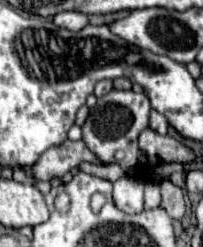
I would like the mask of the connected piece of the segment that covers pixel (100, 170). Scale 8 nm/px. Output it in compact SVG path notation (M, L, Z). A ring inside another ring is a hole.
M82 162L78 168L80 168L82 172L88 172L88 174L96 174L96 176L108 178L108 180L112 180L112 182L115 182L124 175L123 170L117 164L98 166L98 164L92 164L92 162Z

